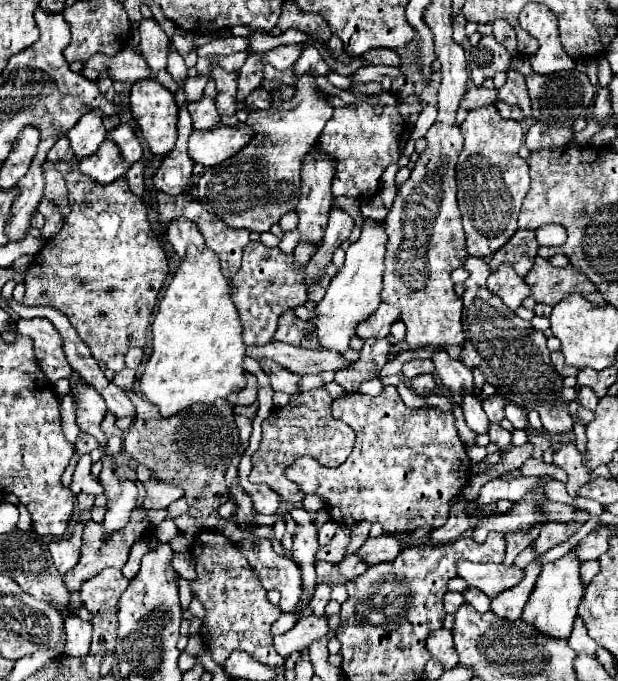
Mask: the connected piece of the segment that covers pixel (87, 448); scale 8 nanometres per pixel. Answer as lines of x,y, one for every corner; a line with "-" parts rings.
79,434
77,436
77,440
75,440
75,450
77,450
77,454
89,454
91,450
95,450
99,444
95,442
95,438
91,438
89,434

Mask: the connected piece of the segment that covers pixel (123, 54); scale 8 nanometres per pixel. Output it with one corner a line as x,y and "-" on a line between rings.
123,48
119,54
115,56
103,56
103,54
95,54
91,60
87,60
87,64
83,64
81,70
85,76
95,78
101,72
107,72
111,76
111,80
119,80
119,82
137,82
143,78
153,78
159,84
163,84
167,90
177,92
177,84
173,82
173,78
169,76
167,70
161,72
153,72
145,60
141,56
137,56
131,48

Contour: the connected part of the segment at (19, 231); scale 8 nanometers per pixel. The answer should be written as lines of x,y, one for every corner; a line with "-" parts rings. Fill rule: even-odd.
53,134
51,138
41,140
39,150
37,150
37,154
35,154
35,158
33,158
33,162
29,166
29,172
17,184
17,186
21,186
21,192
11,204
9,222
5,226
5,234
7,234
9,242
21,242
27,236
31,214
35,214
37,204
43,198
43,188
45,188
43,164
47,162
47,152
59,140
59,136
63,136
63,134

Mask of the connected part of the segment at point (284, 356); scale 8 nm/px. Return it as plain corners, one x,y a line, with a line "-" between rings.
269,342
267,346
247,346
247,356
253,360
273,360
279,366
295,372
299,376
305,374
321,374
325,370
337,372
349,366
349,362
333,350
303,350
297,346
289,346
283,342

